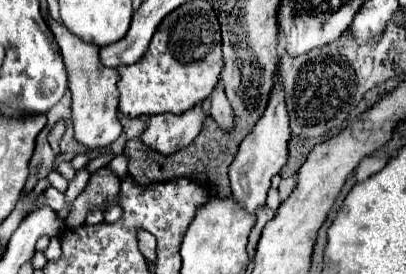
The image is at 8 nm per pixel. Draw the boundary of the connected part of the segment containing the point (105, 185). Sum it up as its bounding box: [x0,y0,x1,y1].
[65,166,121,228]

